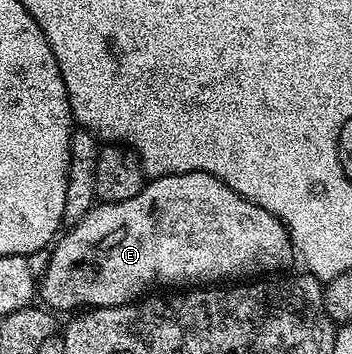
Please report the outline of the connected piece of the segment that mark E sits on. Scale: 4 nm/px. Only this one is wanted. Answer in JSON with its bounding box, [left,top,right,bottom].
[39,172,295,312]

